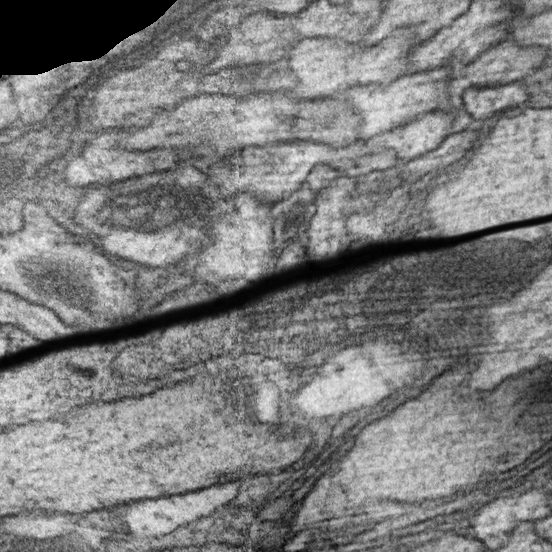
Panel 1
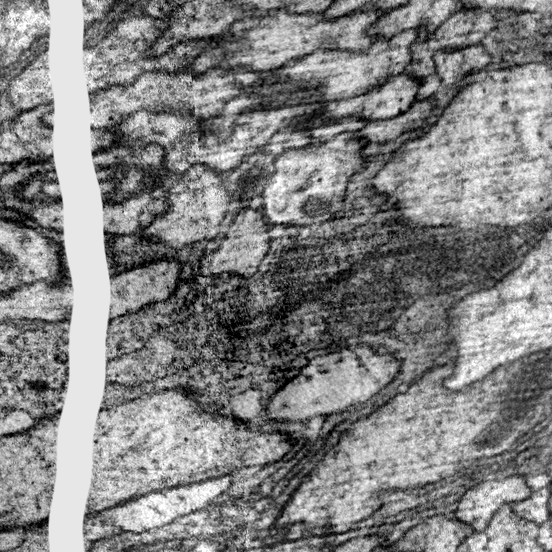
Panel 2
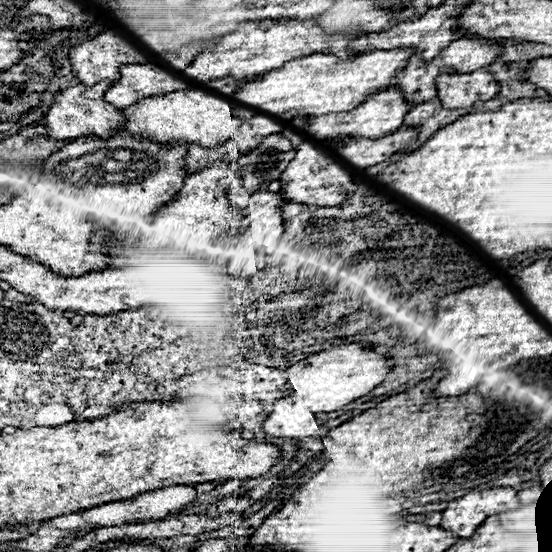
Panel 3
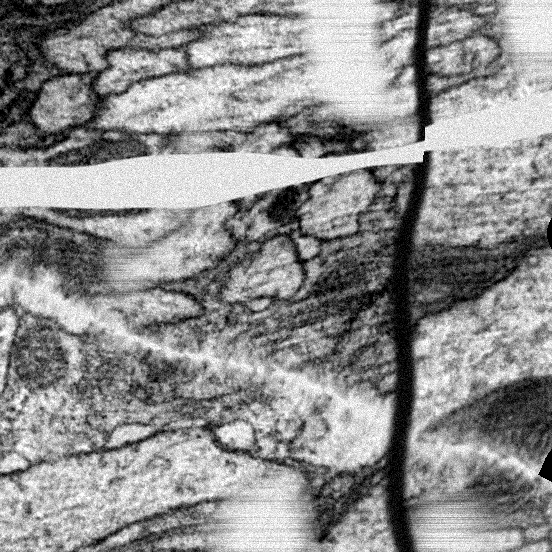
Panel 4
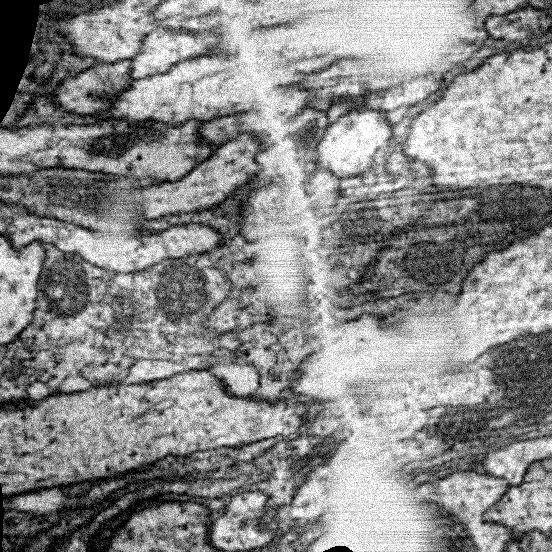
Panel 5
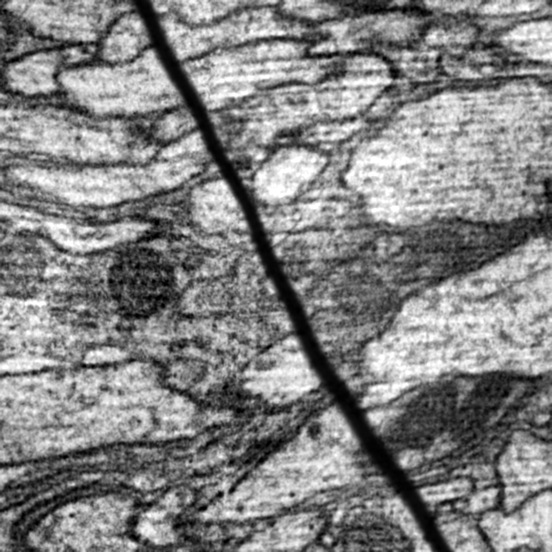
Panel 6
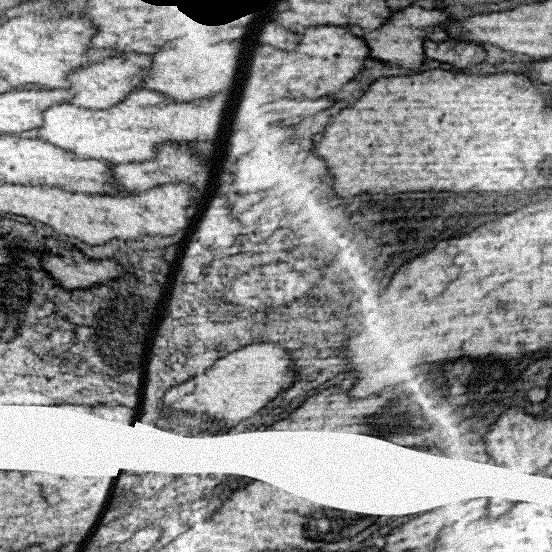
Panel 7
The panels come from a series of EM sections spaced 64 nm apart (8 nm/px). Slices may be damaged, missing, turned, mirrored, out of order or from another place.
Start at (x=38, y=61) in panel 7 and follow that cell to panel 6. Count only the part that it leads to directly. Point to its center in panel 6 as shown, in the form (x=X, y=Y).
(x=79, y=12)

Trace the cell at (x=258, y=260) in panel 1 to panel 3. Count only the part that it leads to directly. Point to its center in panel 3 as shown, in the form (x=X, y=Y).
(x=212, y=202)

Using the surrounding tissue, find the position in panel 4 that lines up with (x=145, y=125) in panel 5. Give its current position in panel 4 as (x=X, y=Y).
(x=105, y=143)

